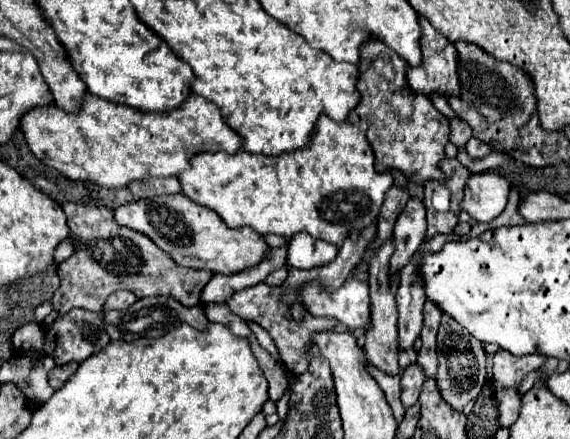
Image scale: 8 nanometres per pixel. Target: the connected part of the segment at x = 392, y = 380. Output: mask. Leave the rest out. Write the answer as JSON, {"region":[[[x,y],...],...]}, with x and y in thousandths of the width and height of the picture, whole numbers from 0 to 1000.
{"region":[[[640,822],[640,836],[644,836],[644,845],[651,850],[651,859],[665,872],[665,882],[672,886],[672,895],[675,895],[675,904],[679,904],[686,932],[689,932],[693,954],[704,959],[707,945],[711,945],[711,927],[707,927],[704,913],[700,913],[700,863],[704,863],[704,854],[700,854],[700,850],[696,850],[696,854],[672,850],[668,841],[654,836],[651,822]]]}

